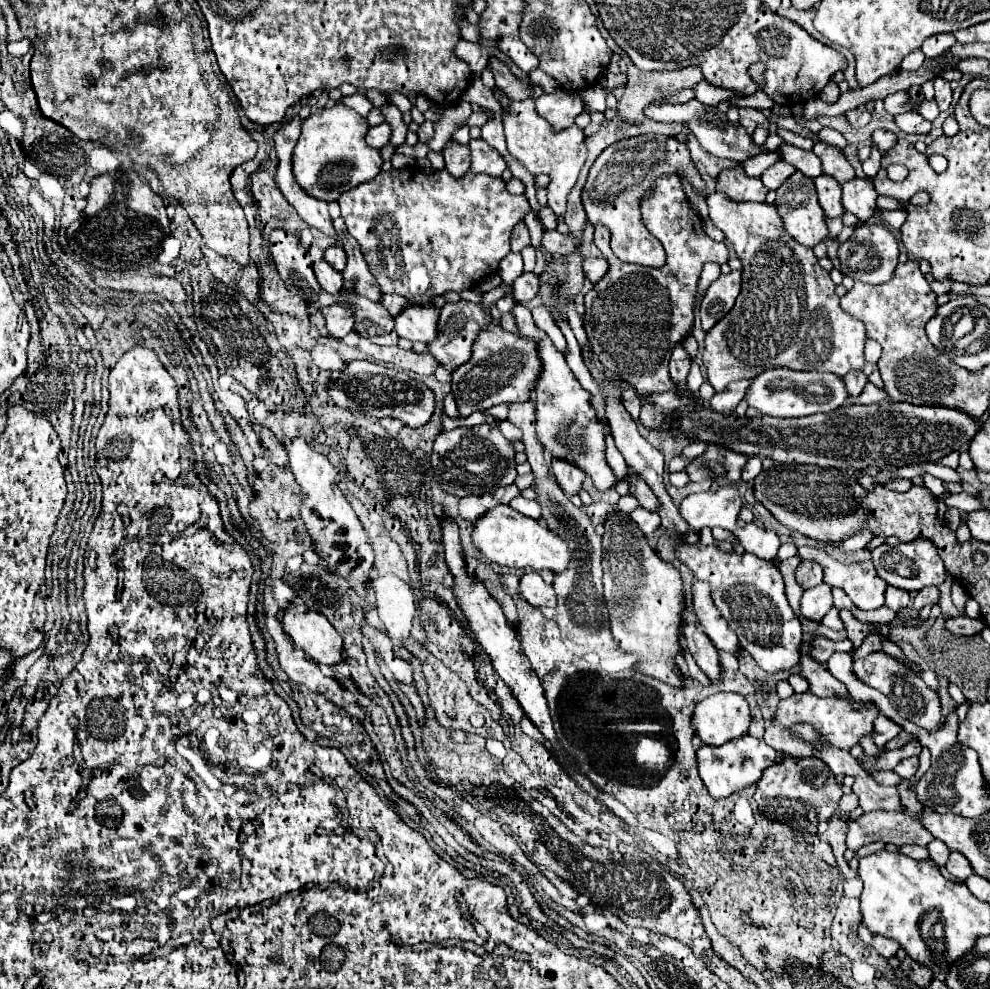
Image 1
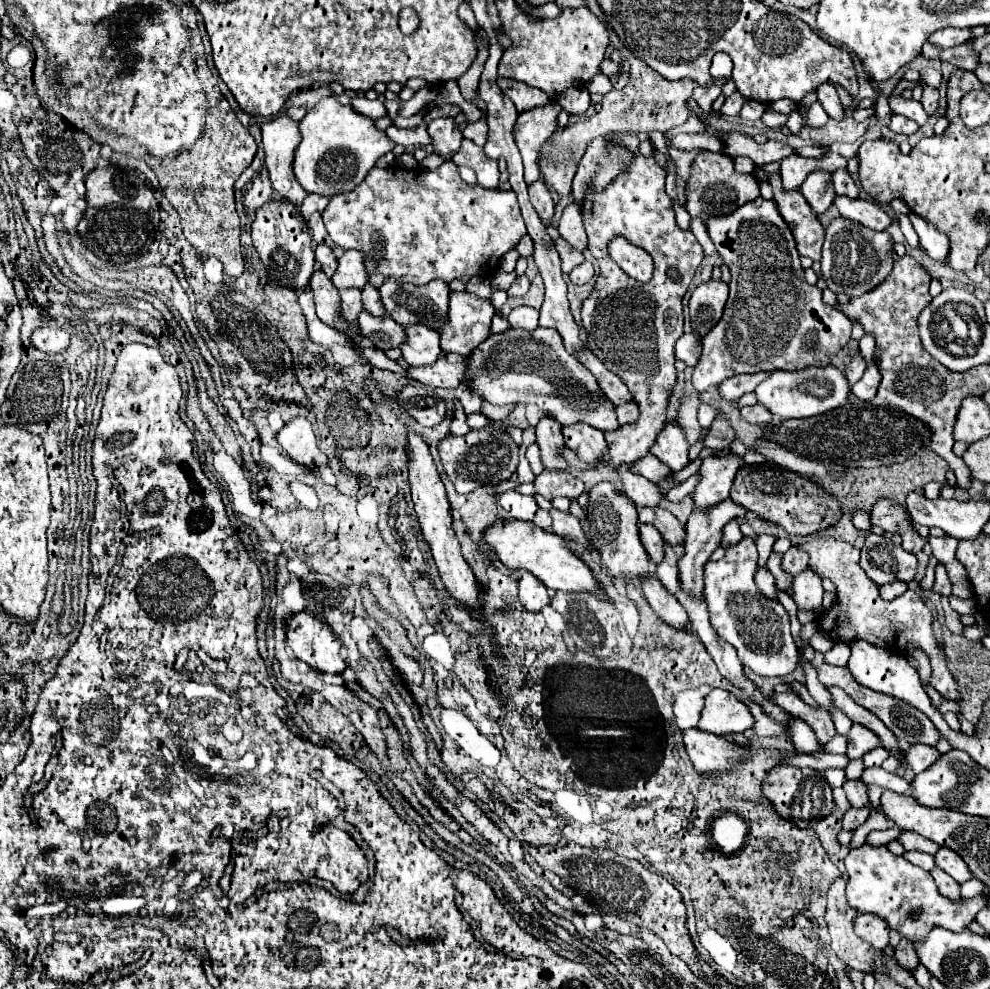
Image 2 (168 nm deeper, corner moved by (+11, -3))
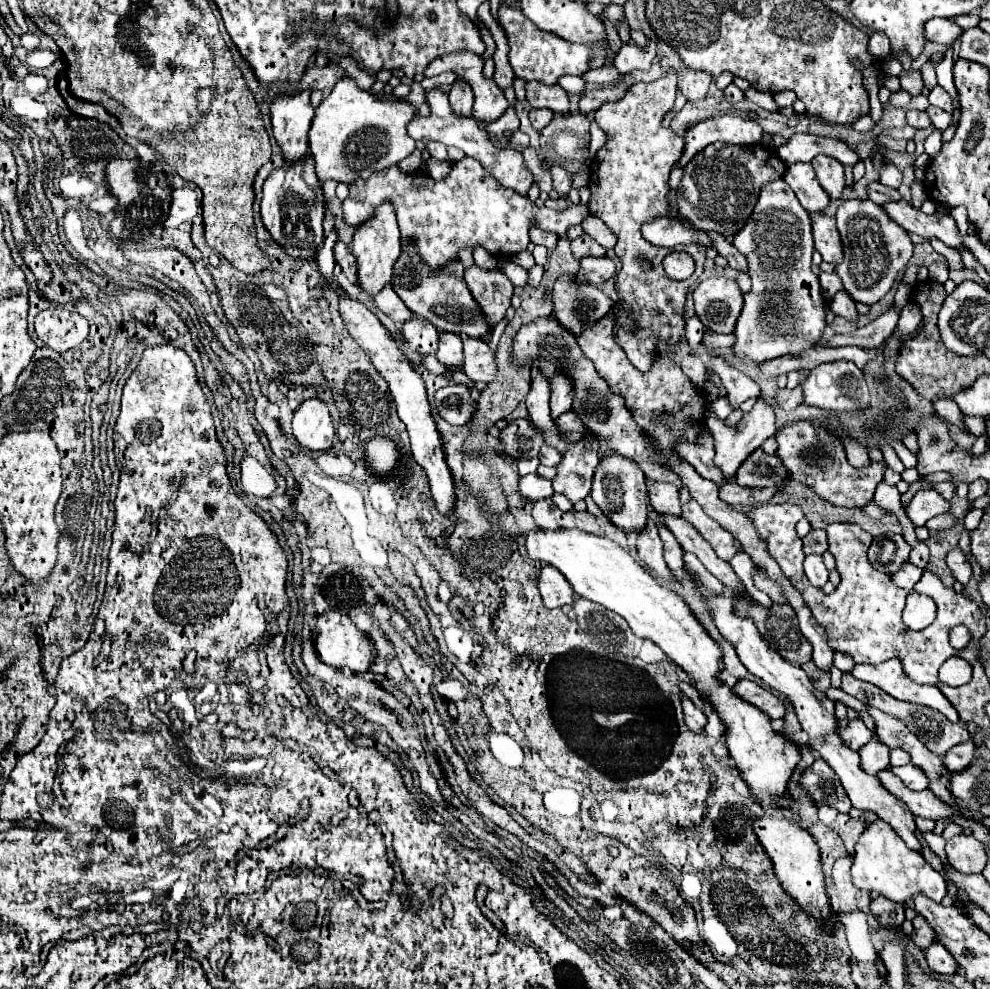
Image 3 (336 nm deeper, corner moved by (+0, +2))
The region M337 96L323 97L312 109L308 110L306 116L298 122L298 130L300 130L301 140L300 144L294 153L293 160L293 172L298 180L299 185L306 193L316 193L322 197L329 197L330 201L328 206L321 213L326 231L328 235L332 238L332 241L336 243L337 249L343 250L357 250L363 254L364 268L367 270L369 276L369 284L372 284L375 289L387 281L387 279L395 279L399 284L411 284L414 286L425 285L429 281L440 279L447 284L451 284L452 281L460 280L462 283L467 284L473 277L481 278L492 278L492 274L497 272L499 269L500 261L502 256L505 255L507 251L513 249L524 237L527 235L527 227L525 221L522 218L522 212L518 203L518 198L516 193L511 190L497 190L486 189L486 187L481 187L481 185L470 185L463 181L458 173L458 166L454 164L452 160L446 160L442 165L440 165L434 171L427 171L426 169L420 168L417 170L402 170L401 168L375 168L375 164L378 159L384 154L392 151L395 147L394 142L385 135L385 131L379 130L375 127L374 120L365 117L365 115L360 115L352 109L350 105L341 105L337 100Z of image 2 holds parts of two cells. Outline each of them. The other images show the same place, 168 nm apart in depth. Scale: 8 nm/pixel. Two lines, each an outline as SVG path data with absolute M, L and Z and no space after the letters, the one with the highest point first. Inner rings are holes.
M336 97L321 98L298 122L301 140L293 160L293 172L302 189L329 198L360 185L378 159L395 147L385 131L375 127L374 120L356 113L351 104L341 105Z
M452 160L444 161L434 171L427 171L423 168L408 171L397 167L394 169L392 167L387 169L372 168L367 173L364 181L361 181L360 185L356 185L356 188L351 189L348 193L342 193L330 198L328 206L321 213L326 231L328 231L332 241L336 243L338 250L357 250L363 254L363 263L369 276L369 284L372 284L375 289L379 289L389 278L395 279L399 284L411 284L414 286L425 285L425 283L436 279L440 279L447 284L451 284L455 280L460 280L462 283L467 284L473 277L492 278L492 274L499 269L502 256L510 249L513 249L524 235L527 235L527 227L522 218L518 198L516 193L511 190L499 191L496 188L486 189L486 187L481 187L479 184L470 185L465 183L458 172L458 166Z

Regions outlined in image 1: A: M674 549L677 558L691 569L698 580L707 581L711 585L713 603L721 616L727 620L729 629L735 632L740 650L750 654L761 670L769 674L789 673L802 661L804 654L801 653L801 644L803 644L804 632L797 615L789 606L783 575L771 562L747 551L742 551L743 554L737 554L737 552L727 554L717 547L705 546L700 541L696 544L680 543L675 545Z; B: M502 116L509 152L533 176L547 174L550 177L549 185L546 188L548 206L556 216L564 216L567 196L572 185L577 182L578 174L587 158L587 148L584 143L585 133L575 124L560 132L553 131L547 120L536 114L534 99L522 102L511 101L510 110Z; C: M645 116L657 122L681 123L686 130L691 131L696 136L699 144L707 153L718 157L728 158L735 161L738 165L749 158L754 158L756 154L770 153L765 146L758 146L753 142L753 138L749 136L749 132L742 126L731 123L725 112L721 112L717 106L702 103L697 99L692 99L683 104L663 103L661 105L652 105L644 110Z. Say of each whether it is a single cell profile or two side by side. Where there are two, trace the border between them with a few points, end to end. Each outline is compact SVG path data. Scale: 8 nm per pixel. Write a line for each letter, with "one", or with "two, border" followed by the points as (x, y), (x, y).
A: one
B: one
C: one

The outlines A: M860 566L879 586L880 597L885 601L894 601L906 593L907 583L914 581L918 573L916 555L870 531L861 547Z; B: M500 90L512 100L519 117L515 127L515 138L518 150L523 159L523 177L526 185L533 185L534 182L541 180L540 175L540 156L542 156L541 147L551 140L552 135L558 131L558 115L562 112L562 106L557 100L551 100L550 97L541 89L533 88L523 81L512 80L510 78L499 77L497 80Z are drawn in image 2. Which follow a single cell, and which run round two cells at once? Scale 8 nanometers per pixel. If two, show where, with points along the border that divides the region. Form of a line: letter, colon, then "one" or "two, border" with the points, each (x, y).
A: two, border (906, 584), (901, 580), (894, 580), (879, 586)
B: two, border (551, 100), (549, 103), (539, 104), (519, 113)

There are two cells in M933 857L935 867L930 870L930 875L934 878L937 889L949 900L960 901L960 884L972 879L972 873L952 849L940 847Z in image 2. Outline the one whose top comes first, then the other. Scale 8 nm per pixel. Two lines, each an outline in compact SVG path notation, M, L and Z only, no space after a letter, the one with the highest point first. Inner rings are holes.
M940 847L933 857L935 859L935 866L940 867L940 869L948 873L959 884L972 879L972 873L969 871L967 865L964 864L964 860L952 849Z
M935 866L930 870L930 875L934 878L937 889L944 897L954 902L961 900L960 884L954 881L948 873L944 872L940 867Z

